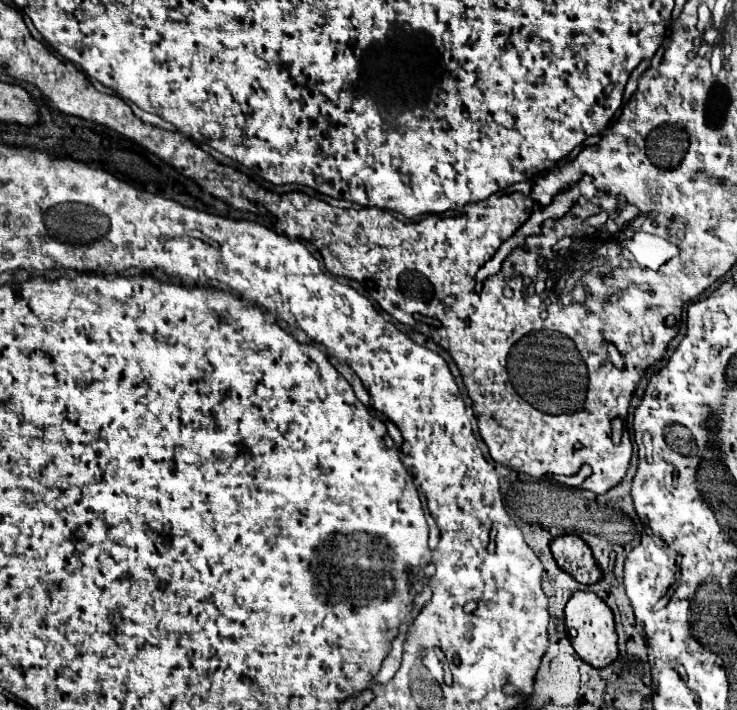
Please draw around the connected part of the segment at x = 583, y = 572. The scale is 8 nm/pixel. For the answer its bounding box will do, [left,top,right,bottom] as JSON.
[552,536,602,584]

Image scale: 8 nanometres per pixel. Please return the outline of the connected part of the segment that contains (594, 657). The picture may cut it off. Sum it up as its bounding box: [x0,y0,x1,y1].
[566,592,618,668]

